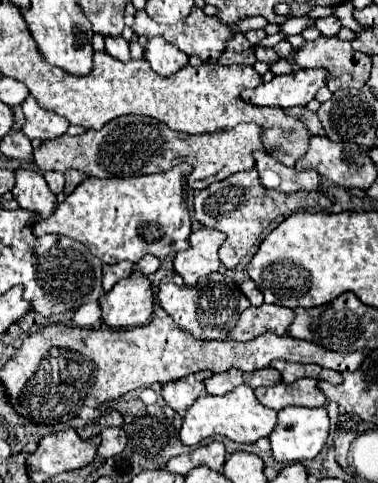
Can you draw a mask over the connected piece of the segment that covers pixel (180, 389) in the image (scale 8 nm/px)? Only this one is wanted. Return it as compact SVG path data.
M200 371L190 377L182 377L178 381L166 383L162 387L164 401L178 413L184 413L200 395L204 395L204 379L208 377L206 371Z

